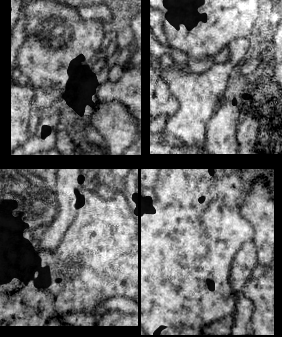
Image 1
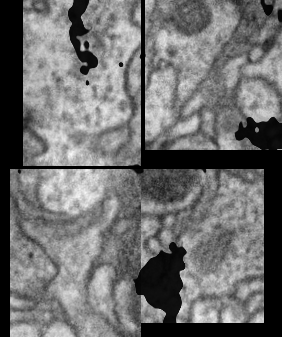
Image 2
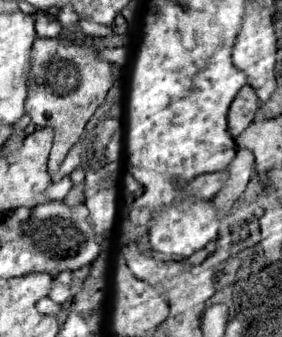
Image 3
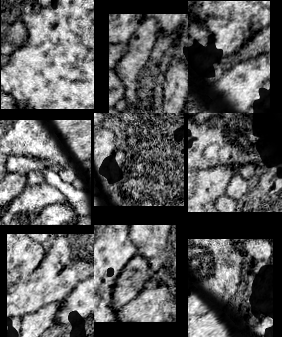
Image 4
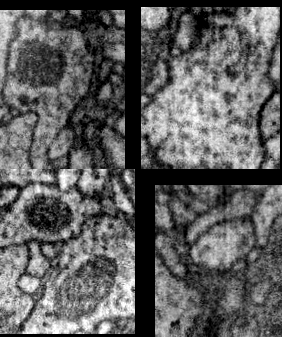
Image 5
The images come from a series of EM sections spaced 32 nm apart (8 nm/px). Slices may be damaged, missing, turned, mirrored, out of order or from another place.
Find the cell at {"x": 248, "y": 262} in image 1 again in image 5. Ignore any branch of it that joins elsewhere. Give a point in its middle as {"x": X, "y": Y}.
{"x": 273, "y": 116}

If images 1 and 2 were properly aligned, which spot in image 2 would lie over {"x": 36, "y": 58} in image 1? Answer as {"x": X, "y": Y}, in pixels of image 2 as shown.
{"x": 175, "y": 42}

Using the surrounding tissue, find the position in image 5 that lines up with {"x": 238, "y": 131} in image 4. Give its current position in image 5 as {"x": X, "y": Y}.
{"x": 35, "y": 214}

